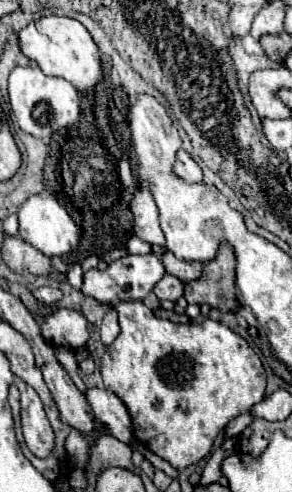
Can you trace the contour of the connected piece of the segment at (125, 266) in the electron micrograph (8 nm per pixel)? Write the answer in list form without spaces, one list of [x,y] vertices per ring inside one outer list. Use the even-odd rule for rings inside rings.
[[[145,254],[145,256],[125,256],[115,260],[107,270],[89,270],[83,278],[81,292],[85,296],[95,298],[97,302],[107,302],[107,304],[119,304],[121,300],[143,300],[155,284],[165,276],[165,266],[155,254]]]

